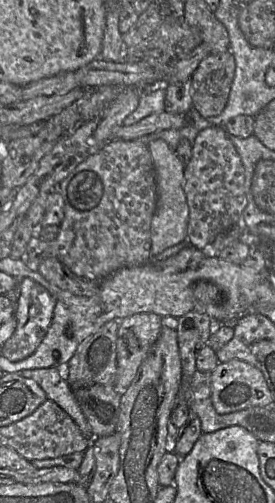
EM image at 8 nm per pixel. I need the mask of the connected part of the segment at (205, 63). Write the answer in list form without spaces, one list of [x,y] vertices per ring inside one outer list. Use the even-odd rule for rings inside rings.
[[[229,50],[203,59],[190,78],[193,110],[204,119],[220,115],[234,75],[235,58]]]

